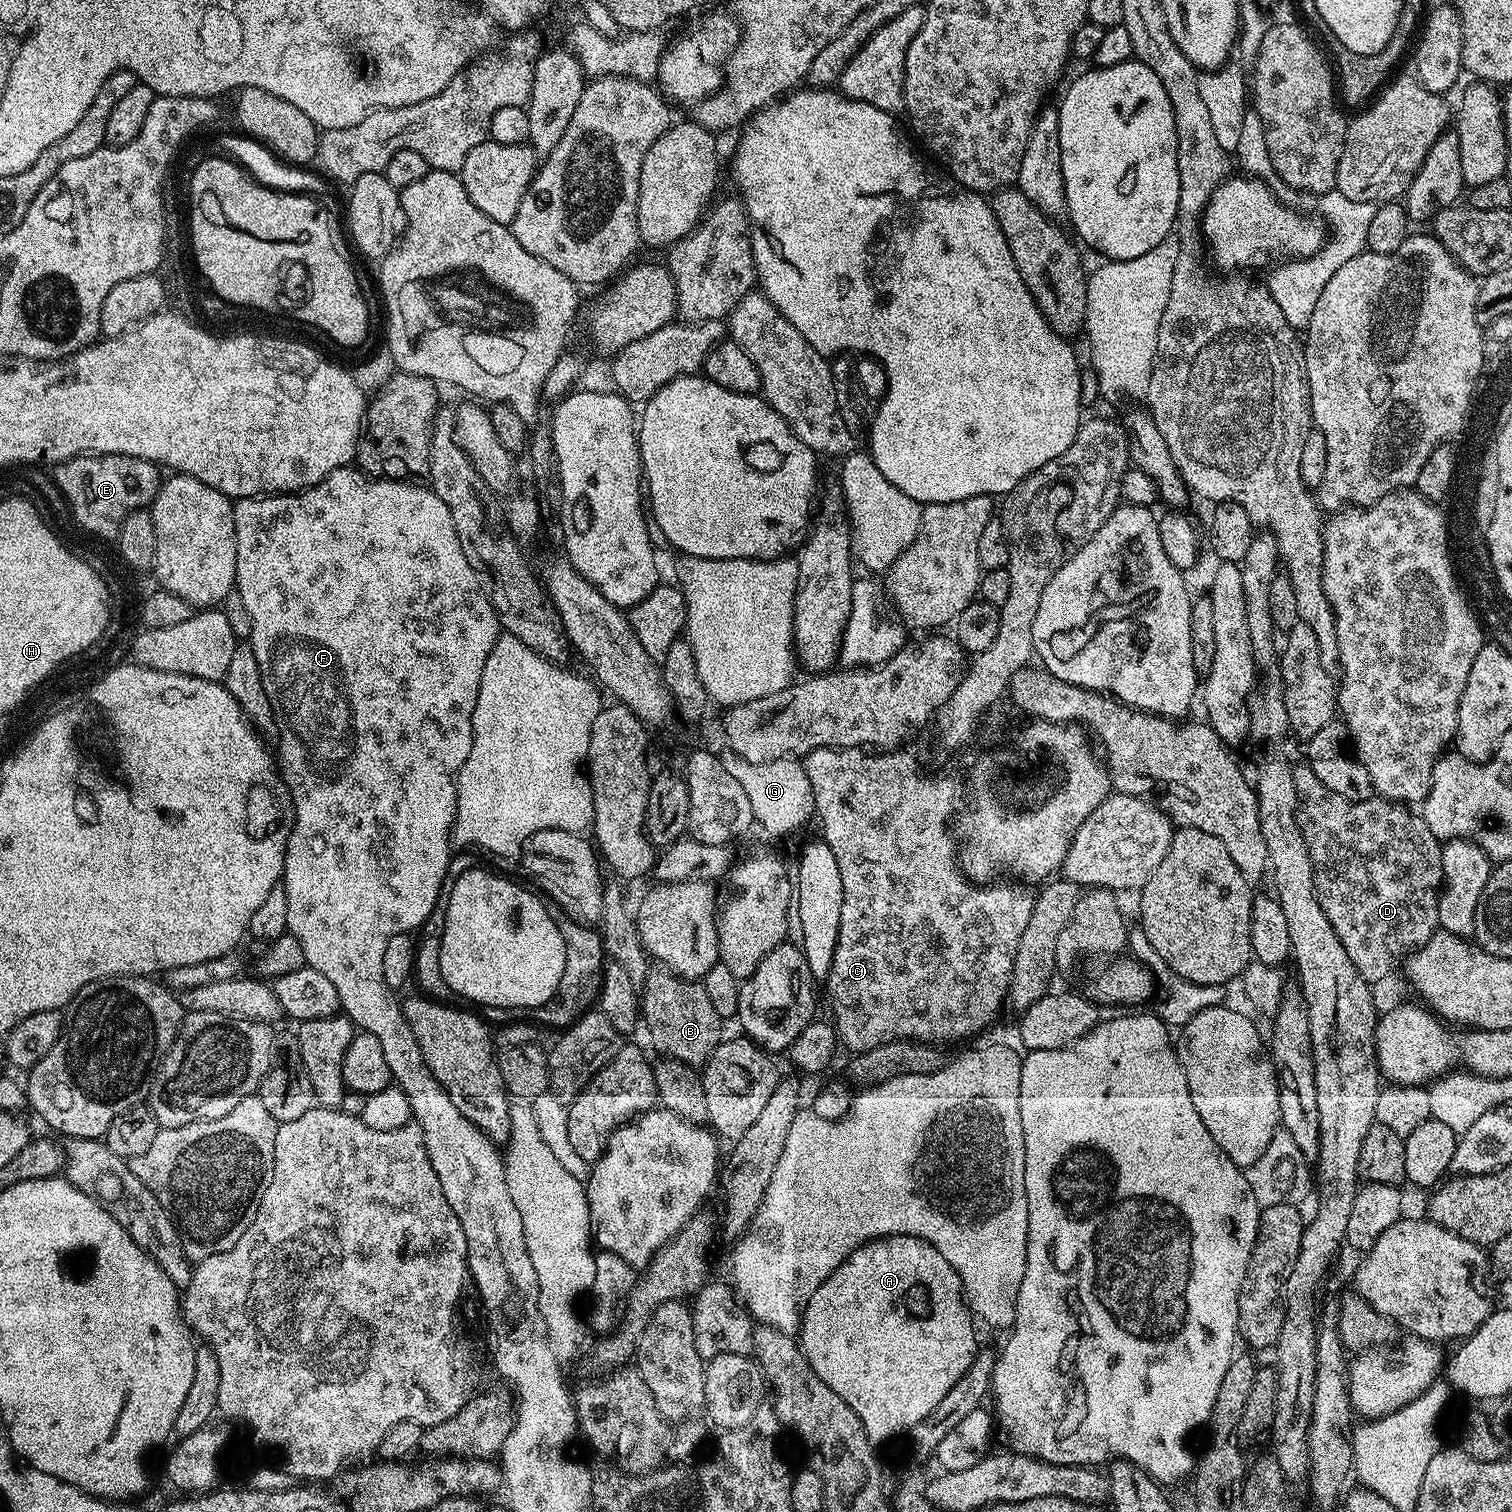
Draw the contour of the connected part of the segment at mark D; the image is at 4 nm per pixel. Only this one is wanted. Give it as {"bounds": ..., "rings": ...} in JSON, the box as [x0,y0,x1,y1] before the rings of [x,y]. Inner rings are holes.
{"bounds":[1292,759,1444,986],"rings":[[[1297,759],[1292,766],[1292,777],[1294,778],[1294,790],[1296,791],[1296,821],[1298,830],[1306,842],[1306,850],[1310,850],[1310,862],[1314,866],[1314,886],[1318,894],[1319,905],[1322,906],[1326,918],[1330,919],[1330,924],[1338,938],[1346,946],[1346,954],[1358,969],[1364,981],[1370,986],[1388,977],[1390,972],[1399,967],[1400,961],[1411,955],[1417,948],[1422,947],[1433,936],[1439,927],[1437,918],[1438,902],[1440,900],[1441,885],[1444,882],[1442,868],[1442,841],[1426,826],[1423,815],[1414,813],[1405,805],[1396,803],[1395,800],[1385,800],[1383,798],[1373,798],[1371,800],[1351,800],[1342,798],[1342,794],[1334,794],[1334,790],[1322,786],[1322,781],[1316,777],[1314,770],[1310,770],[1307,759]]]}

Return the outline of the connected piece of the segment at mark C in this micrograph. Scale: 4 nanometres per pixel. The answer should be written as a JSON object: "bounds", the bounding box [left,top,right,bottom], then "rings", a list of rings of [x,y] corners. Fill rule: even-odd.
{"bounds":[802,748,1036,1053],"rings":[[[819,748],[814,750],[810,755],[803,757],[802,765],[809,776],[810,788],[813,790],[813,806],[815,808],[815,819],[820,819],[820,828],[822,838],[830,846],[830,850],[834,850],[834,859],[838,861],[838,874],[842,874],[842,922],[838,926],[838,942],[834,950],[834,962],[828,971],[826,987],[828,987],[828,996],[832,999],[832,1016],[836,1034],[841,1045],[844,1044],[849,1048],[849,1053],[869,1052],[874,1050],[874,1046],[882,1046],[886,1042],[894,1042],[895,1040],[922,1040],[930,1044],[939,1045],[940,1040],[964,1040],[967,1036],[972,1036],[975,1032],[980,1032],[996,1015],[1000,1012],[1000,1007],[1005,1007],[1008,998],[1008,986],[1012,982],[1012,963],[1014,962],[1014,954],[1018,950],[1018,941],[1022,938],[1023,932],[1026,930],[1026,922],[1030,922],[1030,914],[1034,910],[1034,902],[1036,901],[1033,889],[1025,886],[1020,882],[1008,882],[1012,884],[1004,885],[1001,882],[992,882],[987,886],[977,886],[973,881],[964,875],[964,871],[960,868],[958,859],[958,840],[952,837],[952,832],[948,829],[948,819],[952,816],[952,807],[956,804],[956,792],[952,789],[952,784],[948,780],[943,780],[940,776],[931,776],[930,773],[924,772],[924,768],[920,765],[920,760],[912,752],[900,752],[904,750],[865,750],[862,748]]]}

